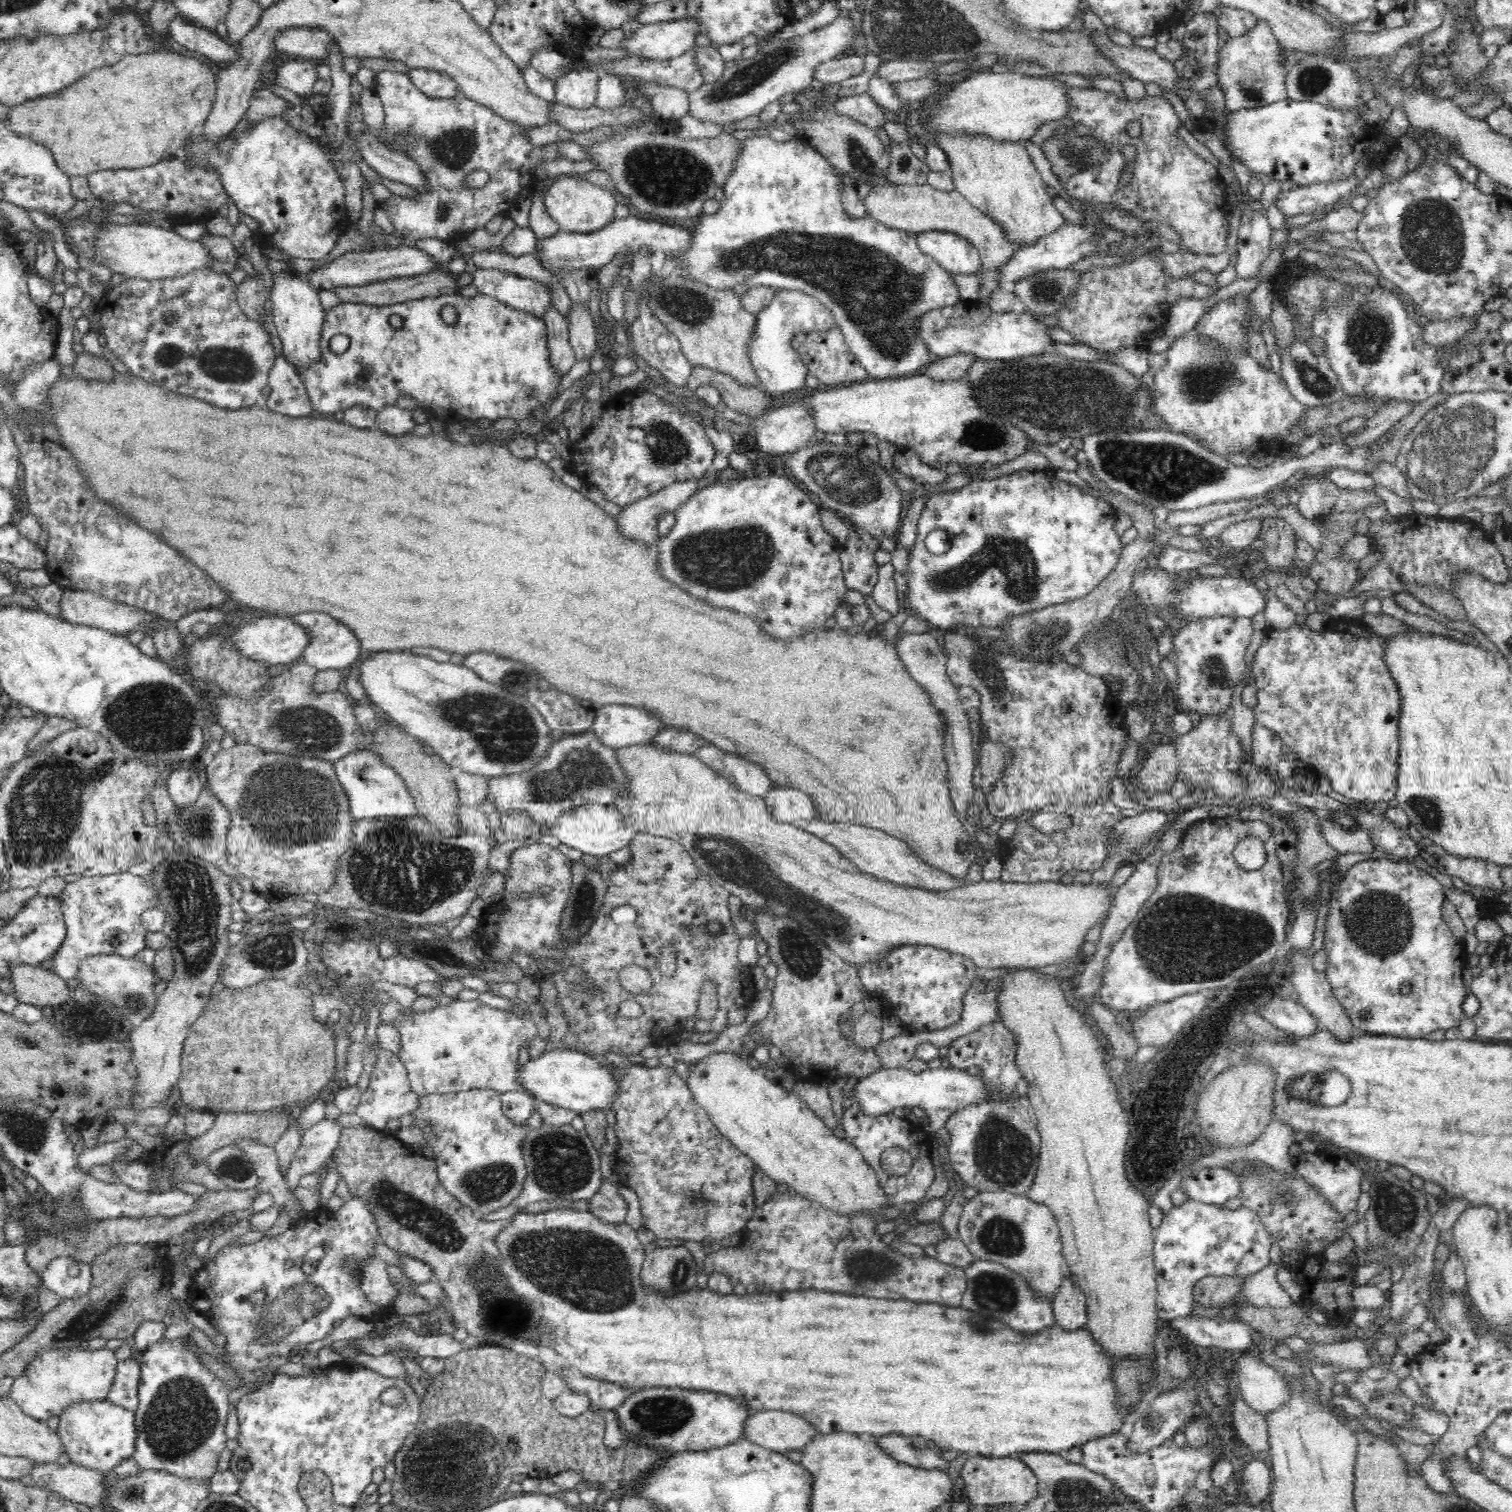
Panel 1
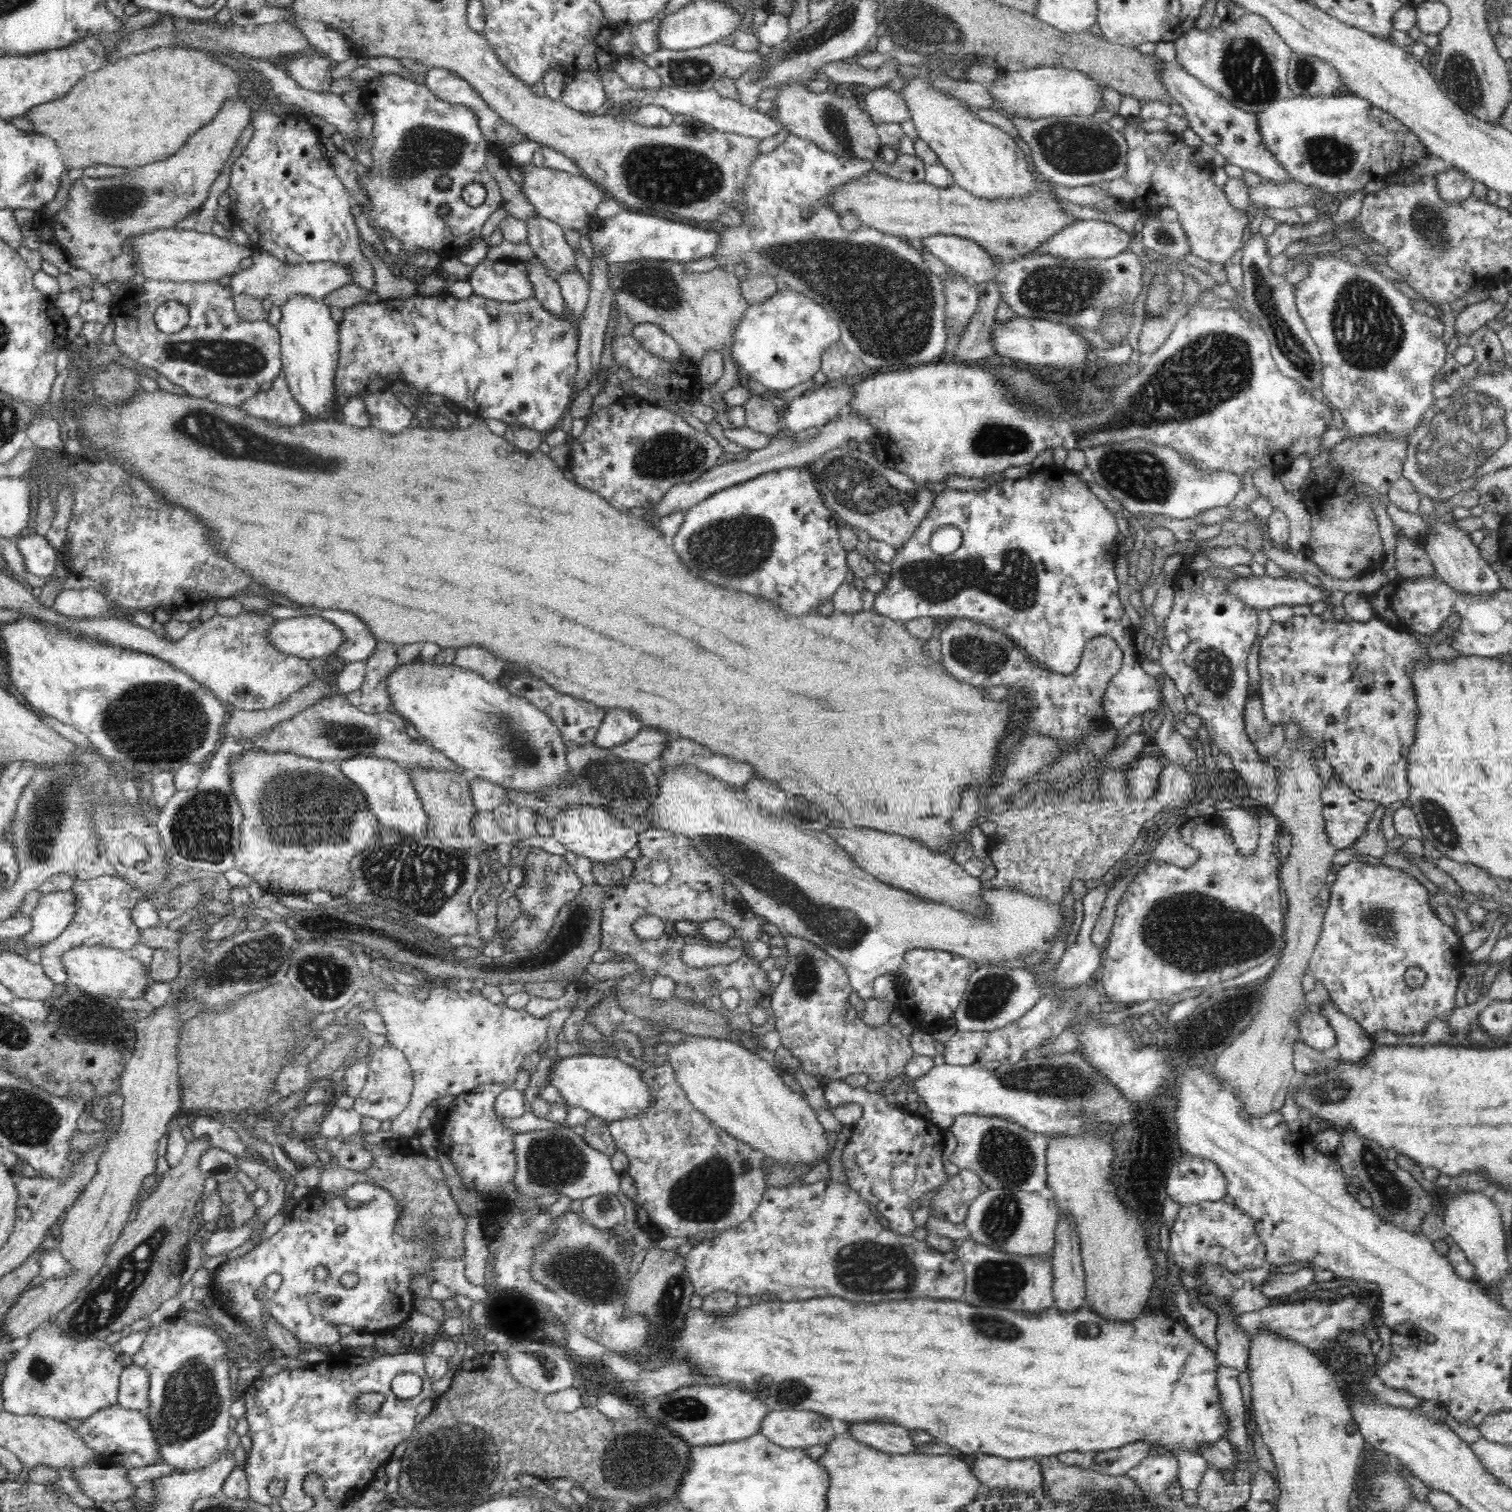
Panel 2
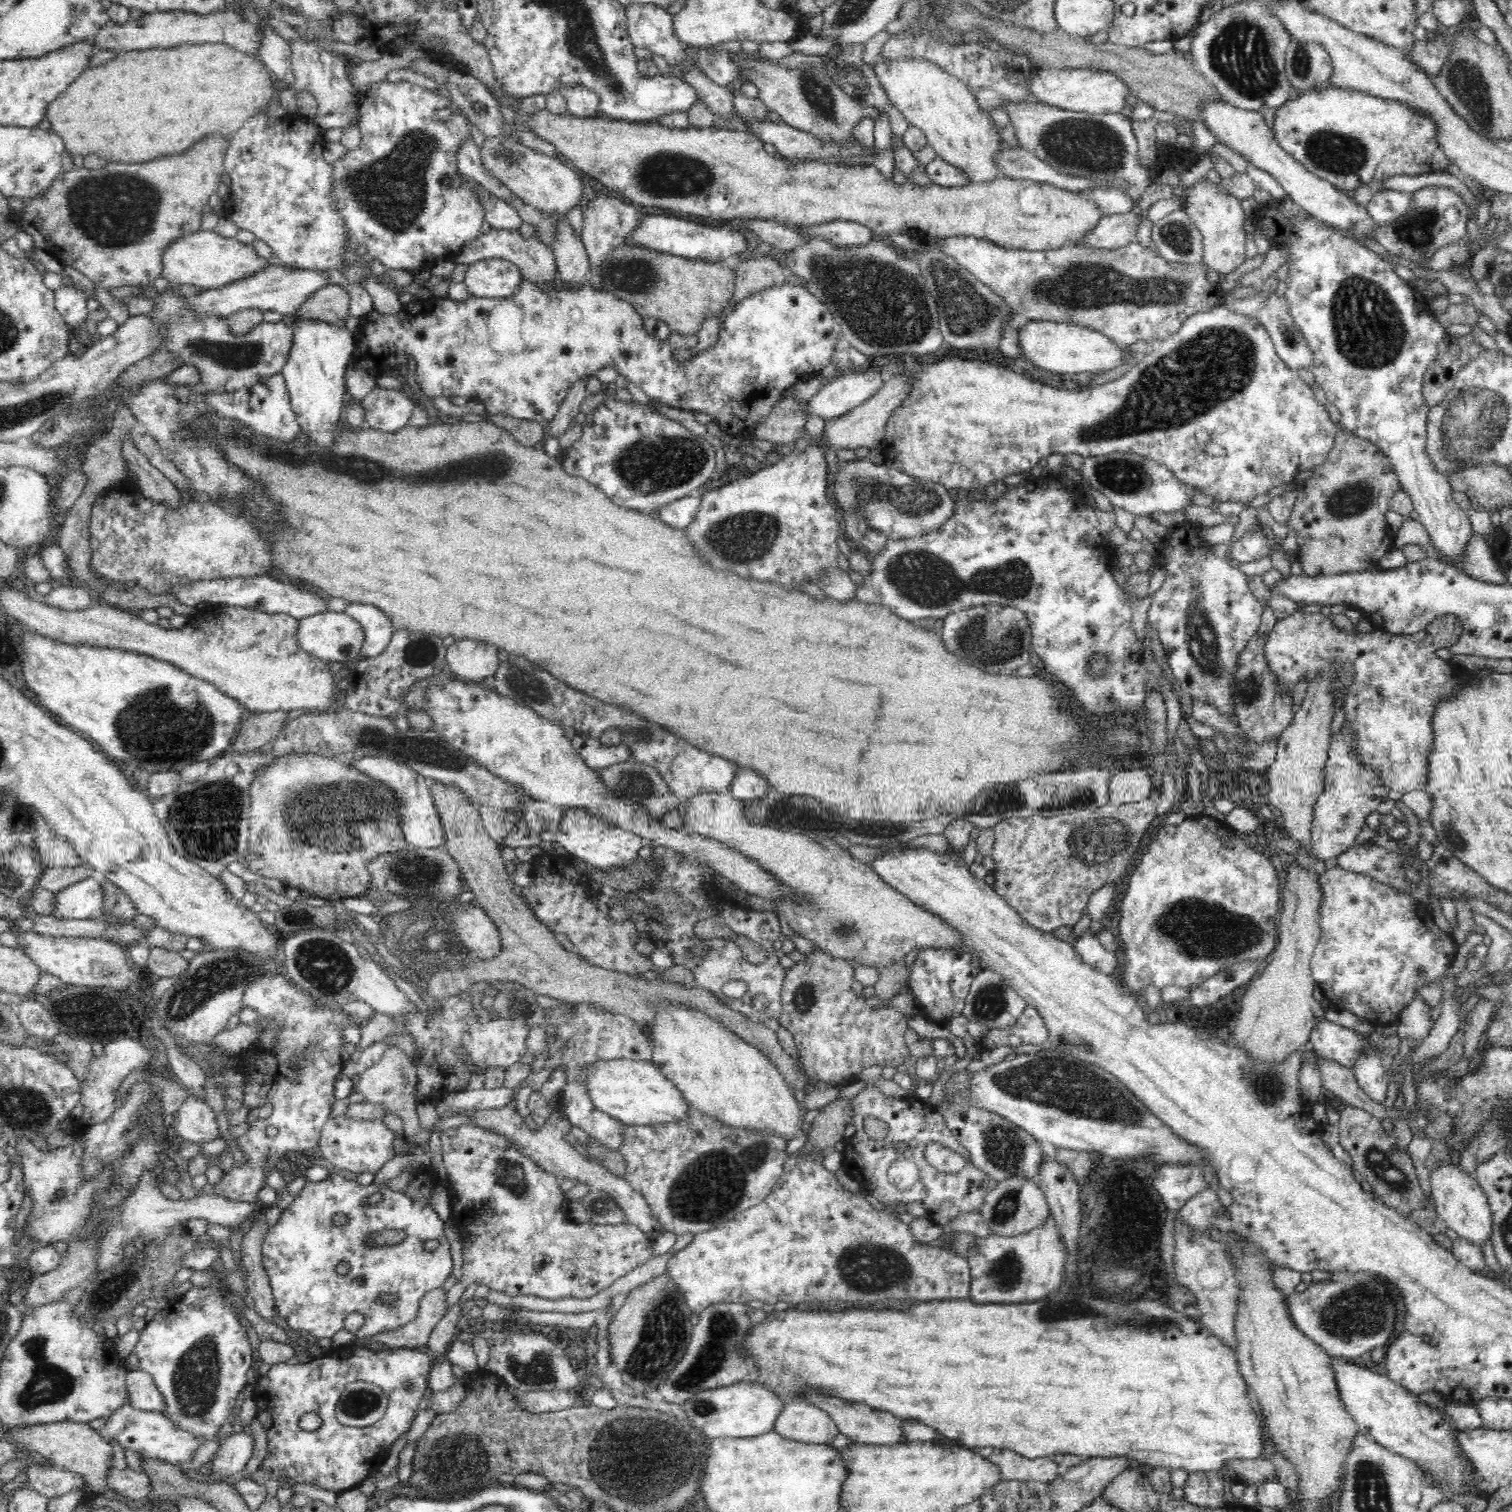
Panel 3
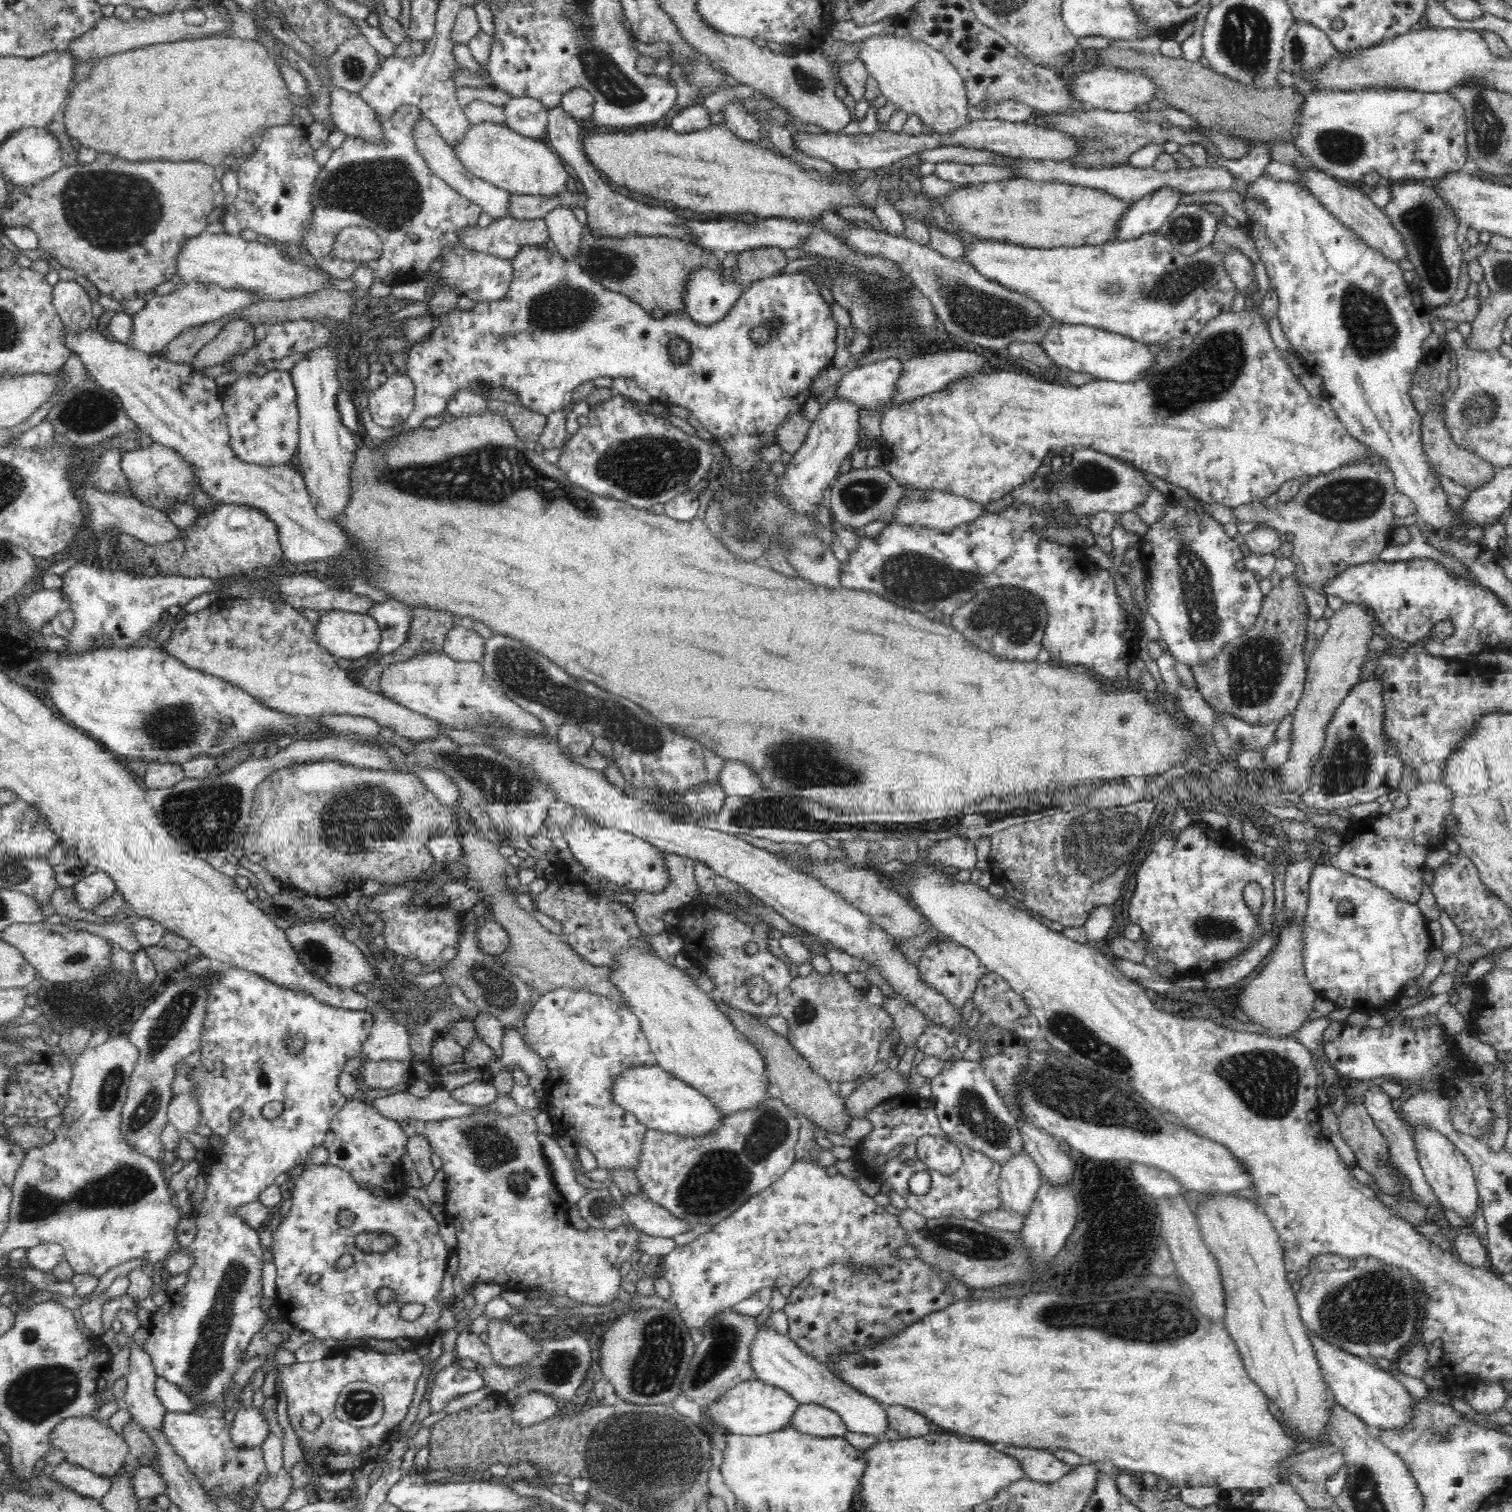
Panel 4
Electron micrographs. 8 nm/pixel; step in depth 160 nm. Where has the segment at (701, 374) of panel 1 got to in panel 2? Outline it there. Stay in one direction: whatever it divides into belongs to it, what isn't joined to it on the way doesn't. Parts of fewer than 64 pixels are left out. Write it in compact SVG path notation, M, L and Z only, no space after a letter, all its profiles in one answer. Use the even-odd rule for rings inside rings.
M751 393L748 402L743 406L746 410L746 427L749 429L768 437L784 432L785 423L780 418L782 404L775 399Z

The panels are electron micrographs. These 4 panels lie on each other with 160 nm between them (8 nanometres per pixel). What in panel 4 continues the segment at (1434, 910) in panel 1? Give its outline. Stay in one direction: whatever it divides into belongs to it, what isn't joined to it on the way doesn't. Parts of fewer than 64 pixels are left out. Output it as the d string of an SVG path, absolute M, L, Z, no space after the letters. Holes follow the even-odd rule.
M1322 861L1312 867L1309 878L1309 904L1307 913L1301 924L1301 943L1302 958L1304 967L1304 976L1309 985L1316 991L1318 995L1334 1002L1338 1008L1348 1008L1352 1011L1371 1014L1388 1008L1390 1002L1395 1002L1405 990L1405 983L1409 979L1421 978L1424 968L1427 964L1427 958L1434 949L1431 945L1430 935L1427 929L1427 921L1417 905L1409 904L1405 901L1397 900L1397 898L1388 890L1376 886L1372 881L1363 879L1353 874L1344 872L1334 866L1326 865Z

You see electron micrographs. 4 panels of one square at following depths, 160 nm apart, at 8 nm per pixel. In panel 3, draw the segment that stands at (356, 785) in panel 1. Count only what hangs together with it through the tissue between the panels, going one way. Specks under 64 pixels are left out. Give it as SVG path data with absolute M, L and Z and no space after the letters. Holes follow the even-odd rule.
M363 757L354 765L357 770L366 772L371 777L382 781L386 786L390 787L400 799L402 799L402 814L403 814L403 831L406 841L418 848L444 848L446 849L446 839L444 839L444 829L442 829L442 819L438 813L438 807L434 803L432 796L433 778L424 777L422 774L415 772L412 768L399 764L390 758L378 757Z

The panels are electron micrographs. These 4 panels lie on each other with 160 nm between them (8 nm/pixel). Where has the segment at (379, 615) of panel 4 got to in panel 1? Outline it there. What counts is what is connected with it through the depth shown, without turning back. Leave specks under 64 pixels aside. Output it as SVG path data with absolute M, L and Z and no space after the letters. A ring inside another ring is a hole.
M308 611L299 612L289 617L311 631L313 640L309 642L308 649L302 658L305 663L314 666L318 671L334 669L345 673L361 658L362 646L356 634L346 624L333 618L332 615L324 611Z

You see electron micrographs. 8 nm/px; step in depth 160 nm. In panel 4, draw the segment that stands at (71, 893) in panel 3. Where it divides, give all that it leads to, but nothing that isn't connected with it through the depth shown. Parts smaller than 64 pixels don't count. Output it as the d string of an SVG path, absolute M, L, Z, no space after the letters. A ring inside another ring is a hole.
M100 870L81 878L73 887L85 910L92 910L92 906L98 906L118 891L114 879Z

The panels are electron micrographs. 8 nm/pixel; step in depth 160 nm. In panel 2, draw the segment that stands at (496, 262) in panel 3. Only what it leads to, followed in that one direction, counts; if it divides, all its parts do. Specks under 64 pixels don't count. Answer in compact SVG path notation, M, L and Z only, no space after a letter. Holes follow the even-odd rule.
M481 260L469 275L474 294L490 299L496 306L534 297L525 263L511 260Z

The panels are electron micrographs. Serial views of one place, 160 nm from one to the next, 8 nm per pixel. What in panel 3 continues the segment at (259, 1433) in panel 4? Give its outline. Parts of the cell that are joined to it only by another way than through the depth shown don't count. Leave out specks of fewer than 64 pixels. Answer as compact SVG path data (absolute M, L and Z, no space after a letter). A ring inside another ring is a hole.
M250 1430L232 1432L212 1458L210 1468L214 1474L215 1481L226 1478L226 1476L237 1476L244 1471L246 1462L252 1458L254 1450L254 1434Z

